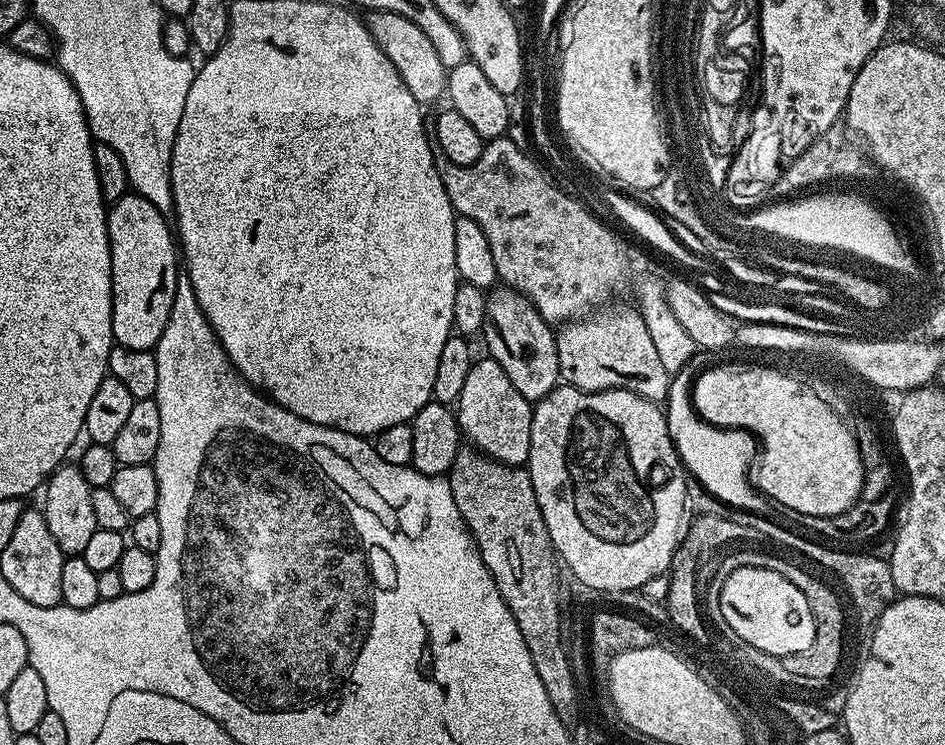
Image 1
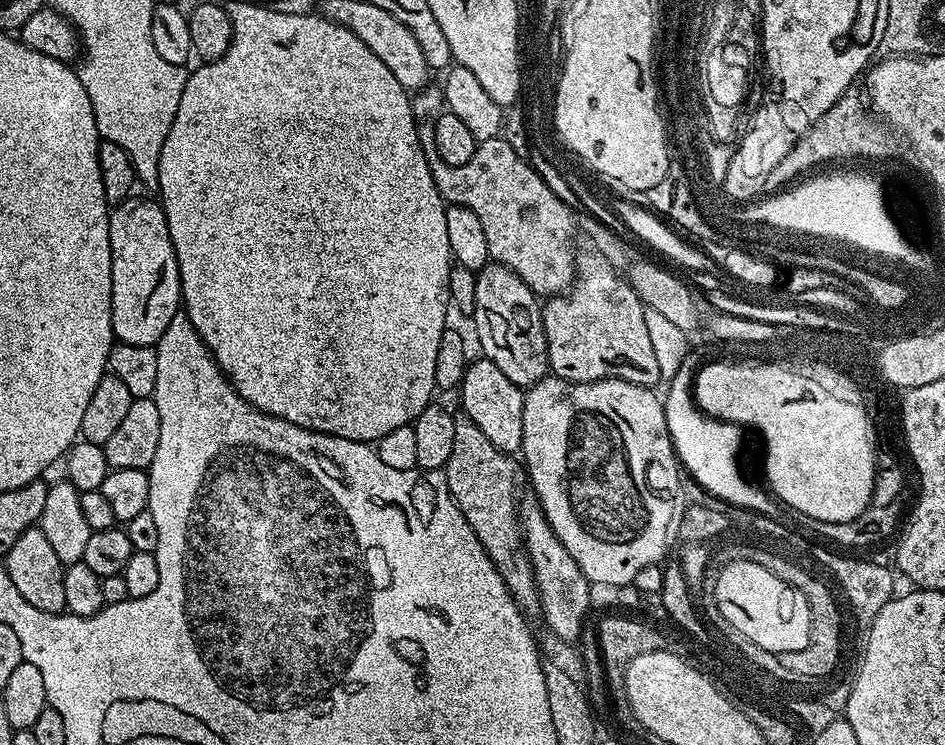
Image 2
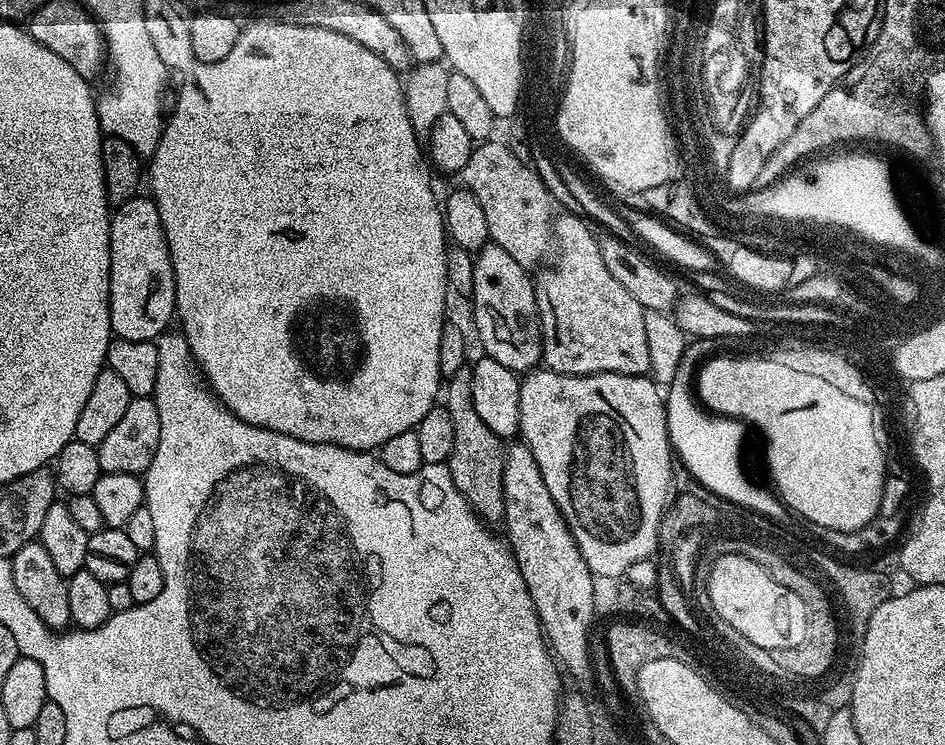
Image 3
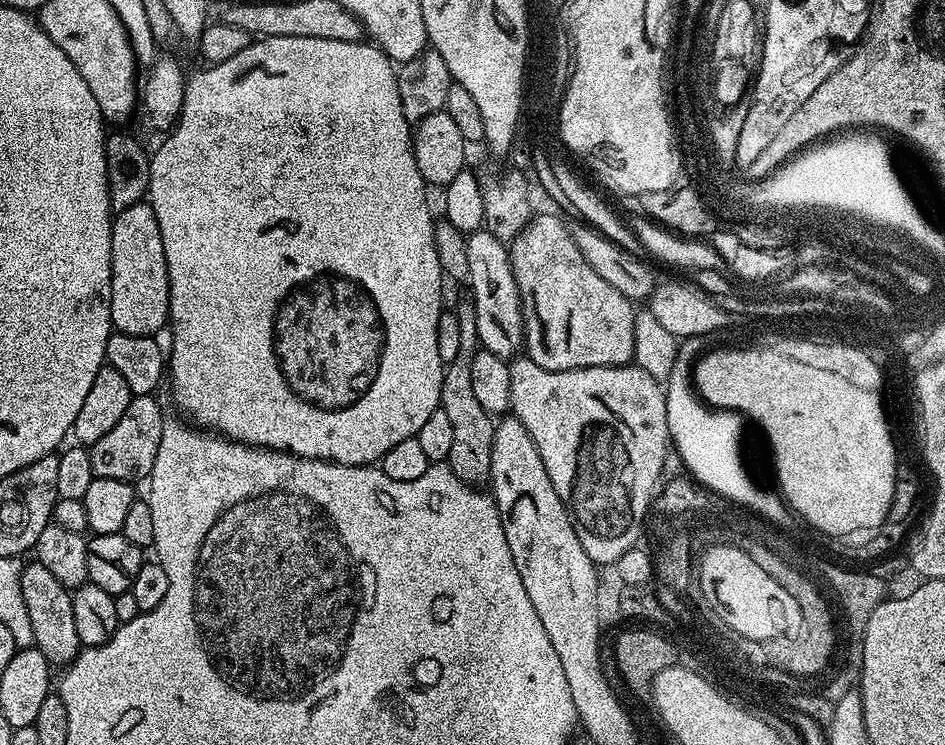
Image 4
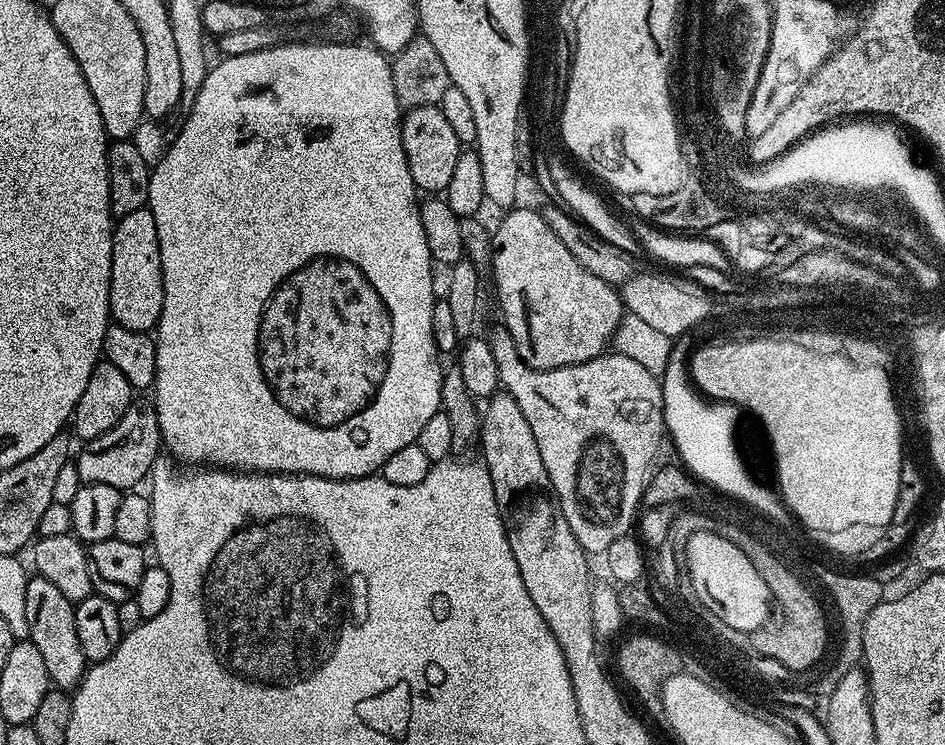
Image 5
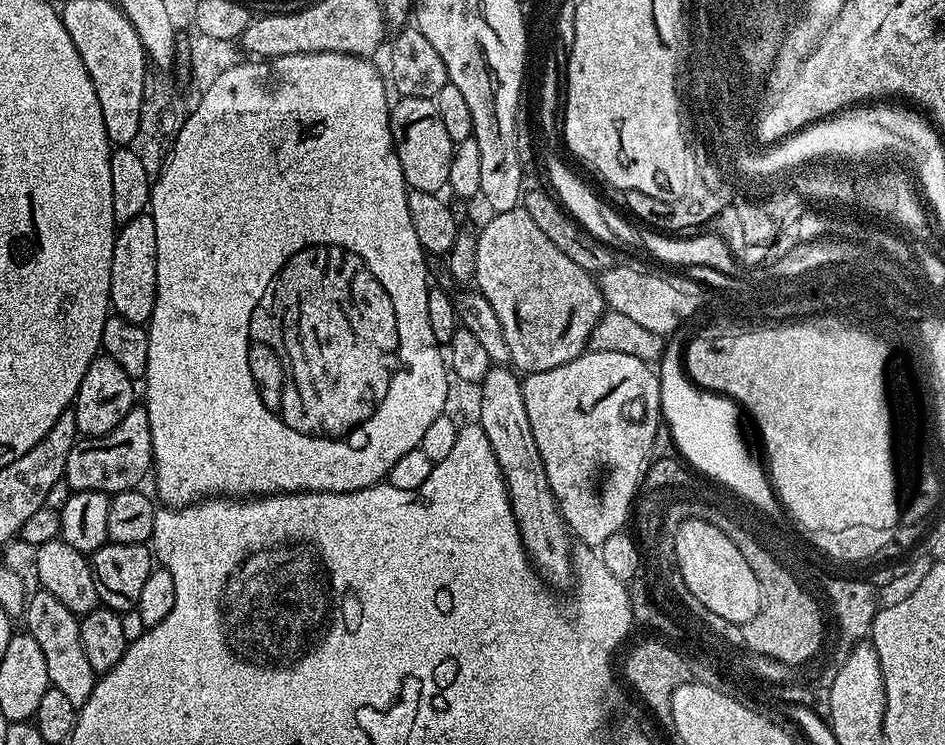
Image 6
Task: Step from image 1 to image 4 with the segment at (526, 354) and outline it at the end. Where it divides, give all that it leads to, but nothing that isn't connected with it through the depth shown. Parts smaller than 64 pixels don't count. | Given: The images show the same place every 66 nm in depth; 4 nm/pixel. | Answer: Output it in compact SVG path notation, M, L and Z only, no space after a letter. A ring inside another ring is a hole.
M483 228L467 235L466 258L469 259L467 283L472 290L470 297L475 306L478 341L485 351L509 359L521 351L524 342L523 308L511 253L491 229Z

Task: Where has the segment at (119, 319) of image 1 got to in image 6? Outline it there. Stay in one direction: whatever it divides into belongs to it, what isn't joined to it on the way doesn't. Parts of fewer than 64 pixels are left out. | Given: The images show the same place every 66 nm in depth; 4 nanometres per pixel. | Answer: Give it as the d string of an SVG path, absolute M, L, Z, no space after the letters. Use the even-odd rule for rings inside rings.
M150 214L130 218L130 222L119 225L114 242L114 258L110 266L110 308L113 313L126 322L147 325L154 310L156 297L156 279L158 278L158 238L154 234L154 218Z

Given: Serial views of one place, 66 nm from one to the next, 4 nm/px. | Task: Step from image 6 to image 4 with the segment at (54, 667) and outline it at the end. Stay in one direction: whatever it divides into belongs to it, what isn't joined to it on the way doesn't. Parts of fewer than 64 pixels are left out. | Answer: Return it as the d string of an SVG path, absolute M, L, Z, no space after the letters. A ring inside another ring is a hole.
M38 562L25 563L20 569L20 589L22 602L26 602L26 614L30 614L32 642L45 658L56 666L71 662L81 650L78 629L74 626L74 602L72 592L46 566Z

